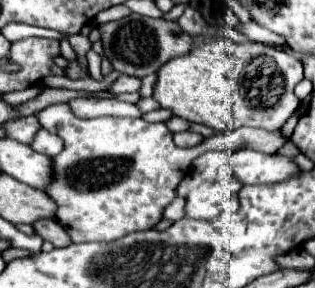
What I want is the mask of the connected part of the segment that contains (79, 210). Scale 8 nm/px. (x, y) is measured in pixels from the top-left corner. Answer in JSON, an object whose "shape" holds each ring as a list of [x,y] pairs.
{"shape":[[[66,102],[50,104],[36,112],[38,122],[48,132],[58,134],[64,140],[64,150],[52,158],[52,178],[46,186],[46,194],[56,202],[56,220],[64,226],[72,242],[110,242],[118,240],[136,230],[154,228],[164,214],[164,208],[176,198],[176,188],[190,170],[192,160],[206,150],[230,150],[238,142],[250,142],[266,152],[278,152],[286,144],[282,132],[268,132],[262,128],[238,128],[226,134],[214,134],[206,138],[200,146],[178,148],[172,142],[172,132],[166,124],[150,124],[142,118],[80,118]]]}

